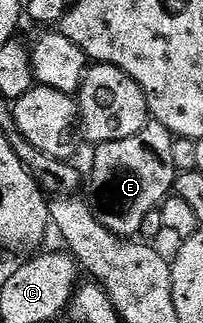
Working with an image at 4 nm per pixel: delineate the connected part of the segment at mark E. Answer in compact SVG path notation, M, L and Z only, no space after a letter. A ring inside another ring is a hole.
M151 121L141 133L133 133L133 137L101 143L94 148L91 172L85 175L85 202L105 229L122 237L138 236L135 234L142 229L147 214L172 194L177 178L171 165L172 138L165 125Z

